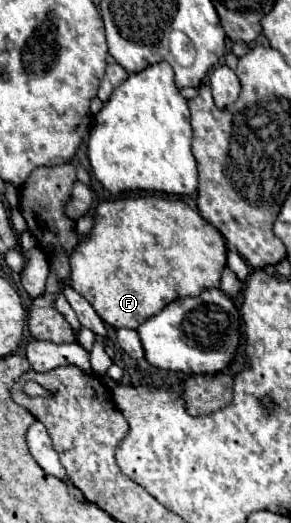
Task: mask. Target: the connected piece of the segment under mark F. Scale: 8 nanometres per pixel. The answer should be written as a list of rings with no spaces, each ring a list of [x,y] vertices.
[[[163,196],[121,198],[101,202],[97,206],[95,226],[89,238],[83,240],[71,254],[71,288],[87,298],[103,322],[113,328],[137,330],[141,322],[159,314],[169,302],[185,296],[197,296],[207,288],[217,288],[225,264],[225,238],[183,200]]]

